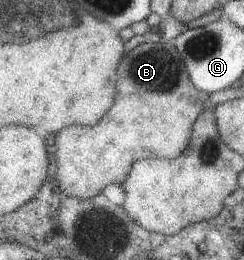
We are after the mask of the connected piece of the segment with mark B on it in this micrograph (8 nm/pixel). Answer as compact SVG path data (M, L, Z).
M173 43L140 44L130 55L124 57L119 67L118 103L112 107L110 115L94 127L68 127L58 135L58 183L73 198L92 199L99 196L108 183L124 183L132 171L132 165L138 159L146 157L180 157L191 144L192 132L196 120L202 115L209 93L200 91L192 81L180 50Z

